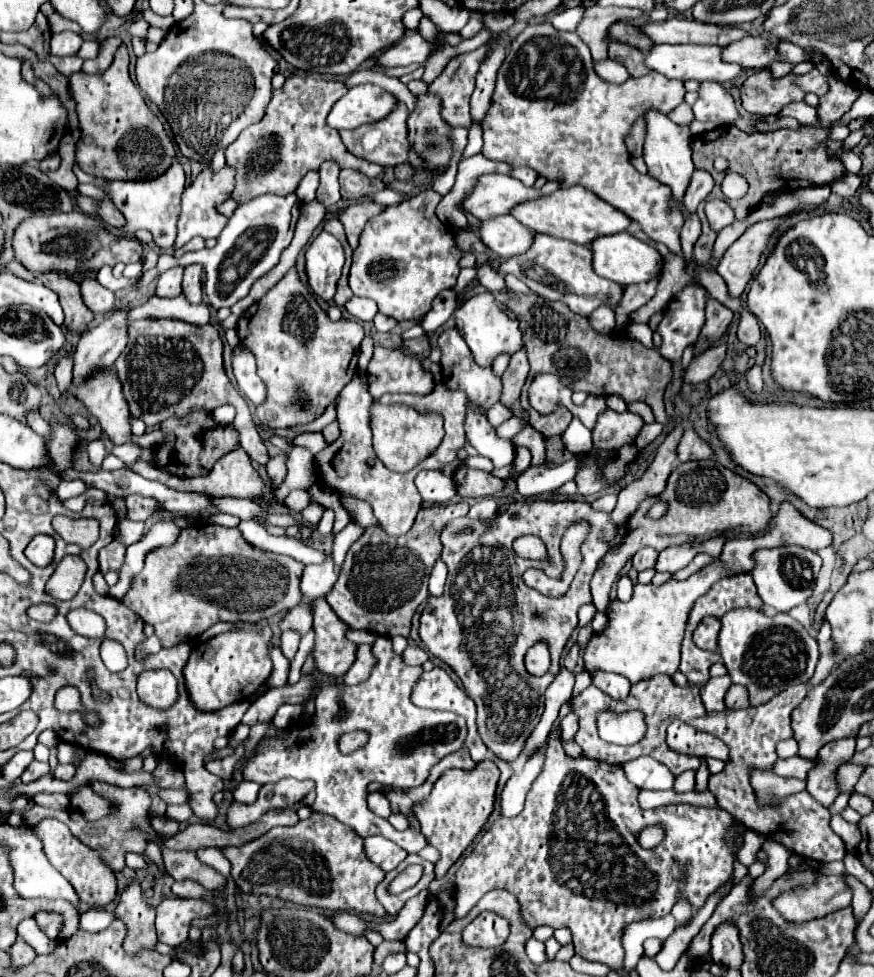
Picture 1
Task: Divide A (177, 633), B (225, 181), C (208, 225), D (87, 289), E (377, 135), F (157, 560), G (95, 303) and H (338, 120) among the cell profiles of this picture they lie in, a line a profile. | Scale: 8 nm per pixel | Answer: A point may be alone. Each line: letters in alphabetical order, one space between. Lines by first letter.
A F
B C
D G
E
H

